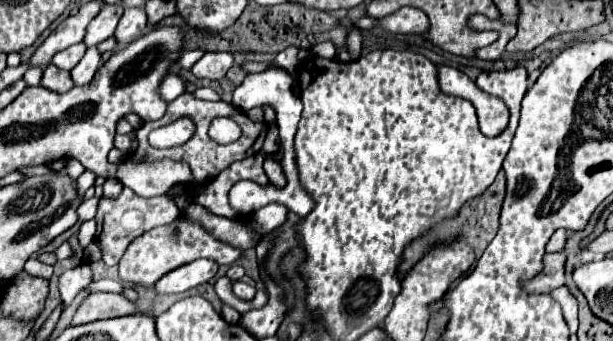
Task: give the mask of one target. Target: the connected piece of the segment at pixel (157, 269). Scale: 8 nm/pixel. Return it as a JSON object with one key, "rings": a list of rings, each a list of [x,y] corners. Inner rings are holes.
{"rings":[[[181,213],[173,223],[163,225],[163,227],[155,227],[155,229],[143,233],[141,237],[133,239],[133,243],[127,247],[125,255],[119,261],[119,277],[125,283],[153,287],[157,283],[157,279],[161,279],[161,275],[167,275],[169,271],[173,271],[189,261],[195,261],[199,257],[213,259],[219,265],[231,265],[241,255],[243,255],[243,249],[233,247],[225,241],[219,241],[199,221]]]}

